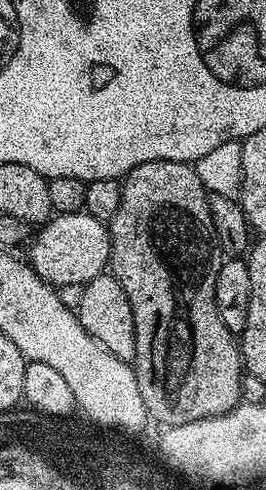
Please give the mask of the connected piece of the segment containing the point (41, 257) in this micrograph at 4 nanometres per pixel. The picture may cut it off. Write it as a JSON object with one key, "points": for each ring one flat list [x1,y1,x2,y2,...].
{"points":[[79,212,76,214,54,214,45,224,37,227,38,235,29,243,30,256,28,263,45,282,55,288,75,286,81,288,91,282,96,276,107,273,110,264,110,232,107,223,96,220,91,214]]}

